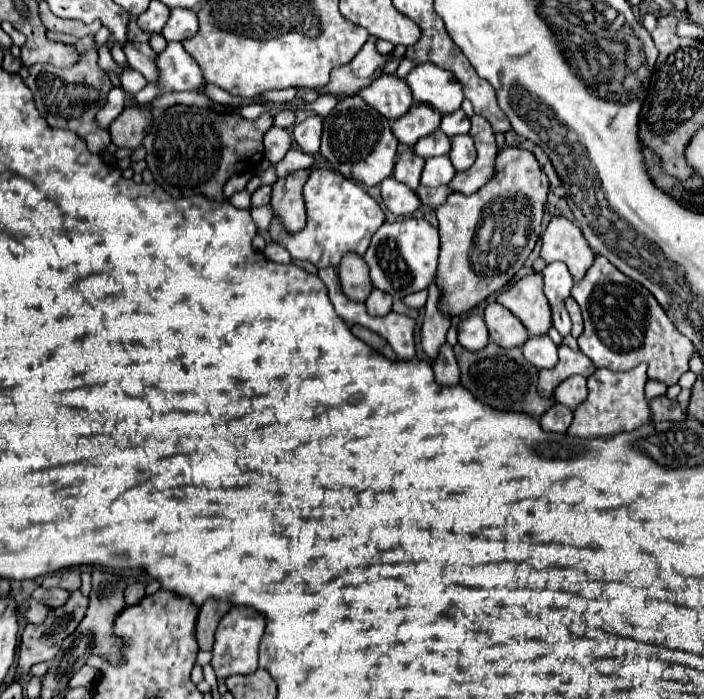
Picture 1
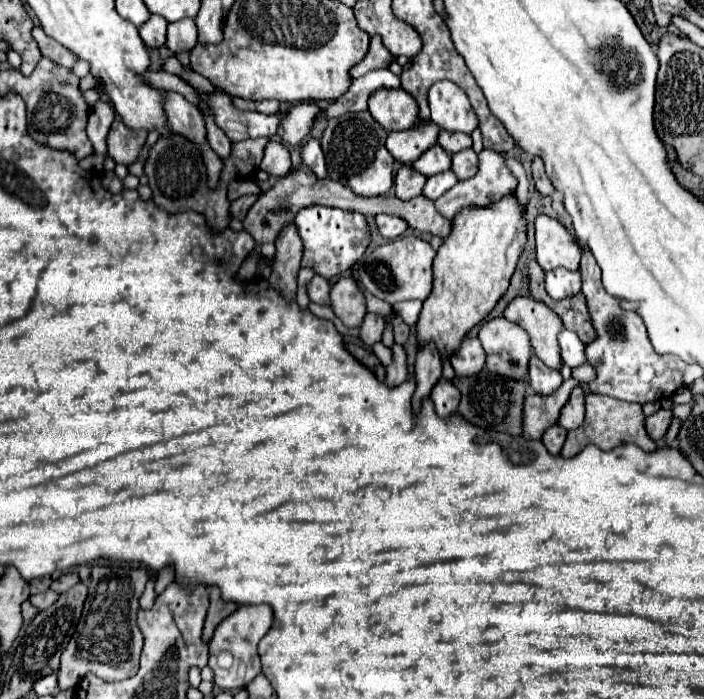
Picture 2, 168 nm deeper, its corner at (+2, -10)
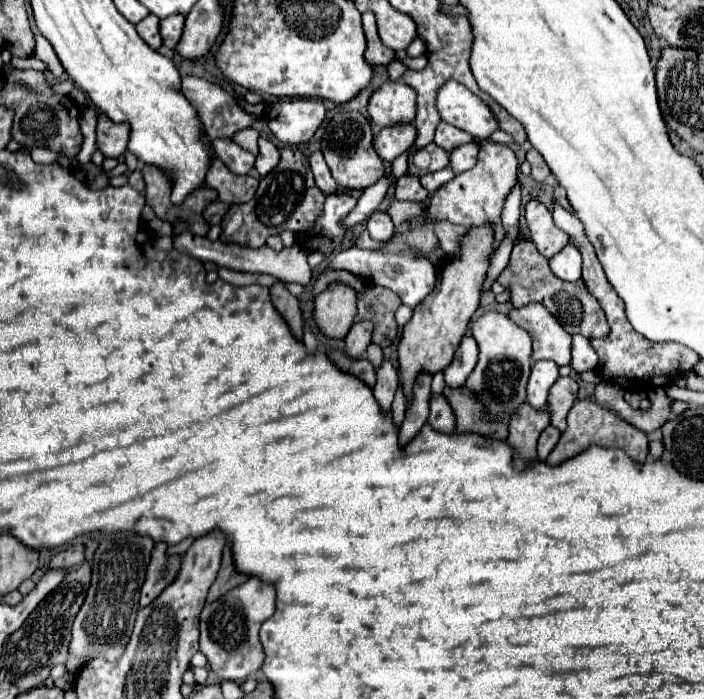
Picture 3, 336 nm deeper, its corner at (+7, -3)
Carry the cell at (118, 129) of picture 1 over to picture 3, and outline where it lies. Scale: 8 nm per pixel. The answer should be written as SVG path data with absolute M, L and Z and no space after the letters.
M99 115L97 123L97 147L105 157L121 157L127 151L131 125L115 123L107 115Z

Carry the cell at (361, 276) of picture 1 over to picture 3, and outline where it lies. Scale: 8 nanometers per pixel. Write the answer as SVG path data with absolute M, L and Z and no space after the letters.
M331 283L315 297L315 321L327 337L347 335L357 315L357 293L345 283Z

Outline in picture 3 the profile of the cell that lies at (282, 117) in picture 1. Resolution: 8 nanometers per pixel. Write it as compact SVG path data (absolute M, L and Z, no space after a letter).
M290 98L275 101L267 123L271 133L285 145L299 145L313 137L325 119L325 105L319 98Z

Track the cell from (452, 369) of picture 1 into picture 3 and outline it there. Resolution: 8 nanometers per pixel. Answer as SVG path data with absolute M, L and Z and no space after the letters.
M433 395L431 397L431 413L429 413L427 421L437 431L443 431L443 433L453 433L455 431L453 411L449 409L449 403L445 401L443 395Z

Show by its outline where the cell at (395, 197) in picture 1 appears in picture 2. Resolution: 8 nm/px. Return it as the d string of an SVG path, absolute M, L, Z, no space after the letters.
M378 214L376 216L376 224L378 224L378 232L386 238L386 240L394 240L398 236L402 236L408 230L408 224L402 222L402 218L398 216L388 216L388 214Z

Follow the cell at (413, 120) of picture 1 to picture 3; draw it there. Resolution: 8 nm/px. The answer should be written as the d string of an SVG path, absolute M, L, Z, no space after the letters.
M401 123L393 127L381 129L381 133L375 137L373 145L375 151L383 161L393 161L401 153L409 151L417 139L417 129L413 123Z

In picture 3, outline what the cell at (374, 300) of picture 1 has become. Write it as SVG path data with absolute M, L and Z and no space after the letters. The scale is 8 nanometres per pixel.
M371 321L355 323L345 337L345 353L349 353L351 357L363 357L365 349L371 343L371 337L373 337L373 323Z

